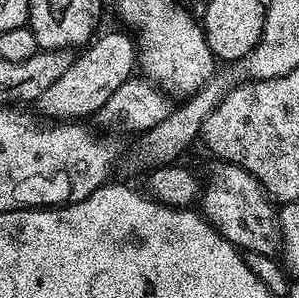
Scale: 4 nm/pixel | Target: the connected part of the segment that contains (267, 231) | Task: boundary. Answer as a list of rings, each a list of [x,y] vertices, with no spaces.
[[[221,160],[213,163],[210,175],[200,190],[200,213],[211,226],[239,251],[277,255],[280,250],[278,210],[266,190],[244,168]]]

